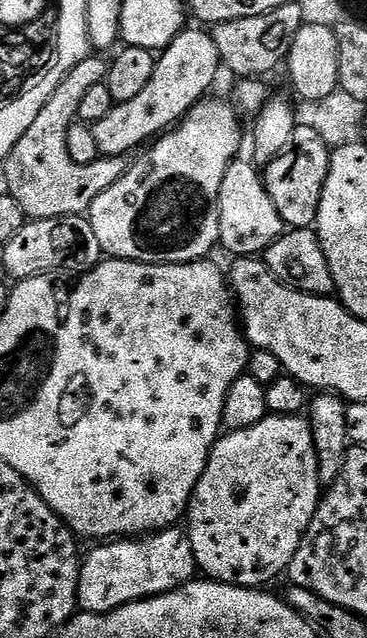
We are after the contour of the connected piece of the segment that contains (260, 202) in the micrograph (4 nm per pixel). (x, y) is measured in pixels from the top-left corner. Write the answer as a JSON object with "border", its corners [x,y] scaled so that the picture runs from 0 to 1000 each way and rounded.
{"border":[[[643,249],[613,271],[597,307],[597,384],[632,397],[632,404],[703,404],[777,364],[771,343],[717,285],[717,271],[681,251]]]}

